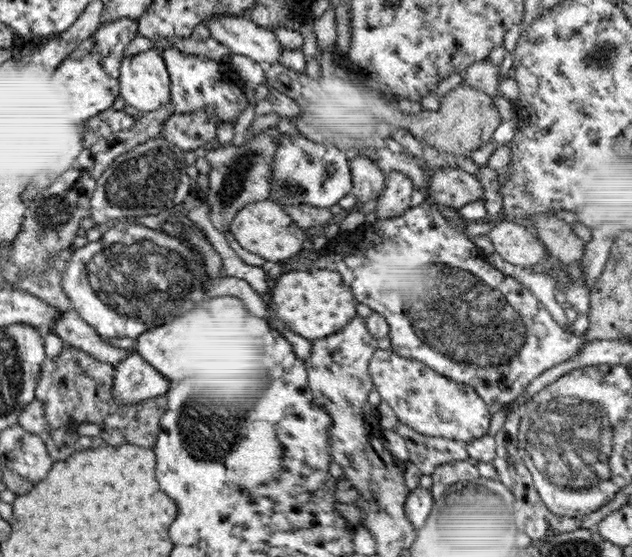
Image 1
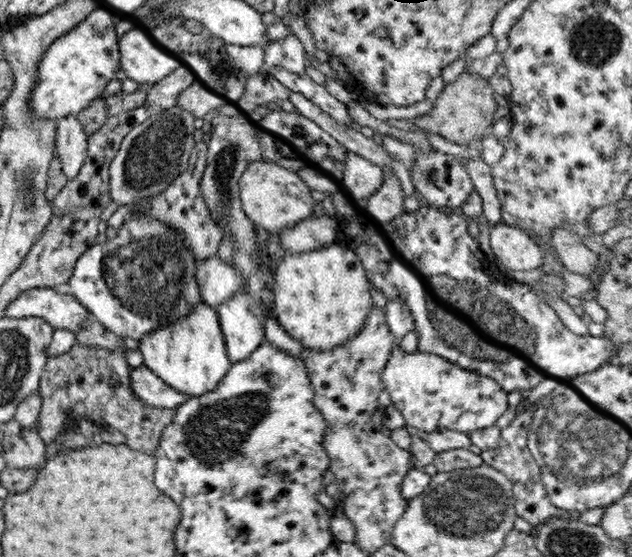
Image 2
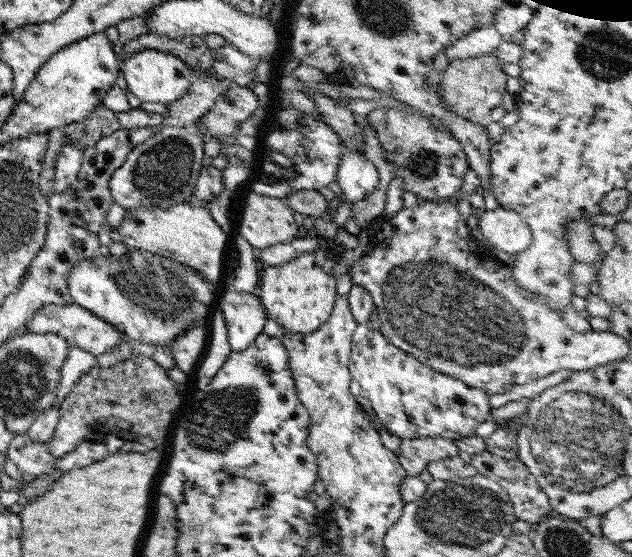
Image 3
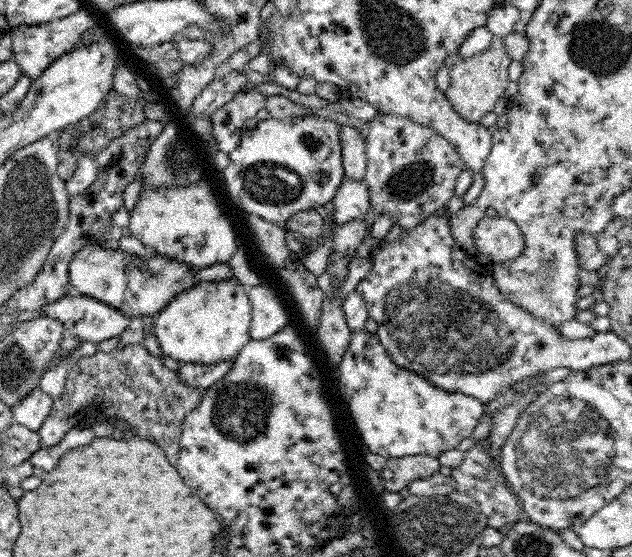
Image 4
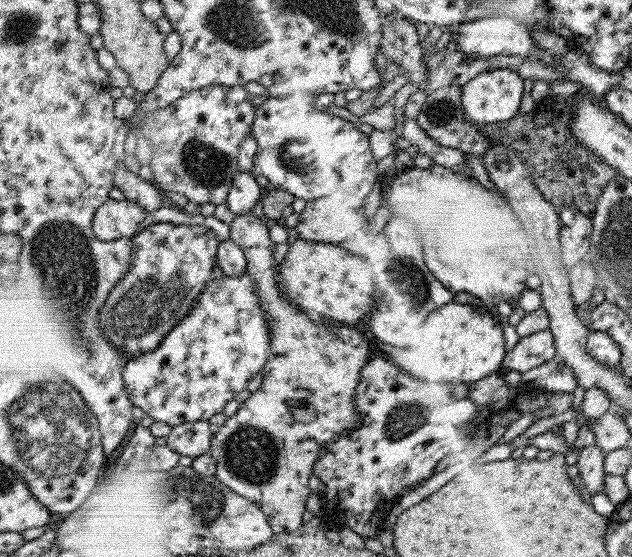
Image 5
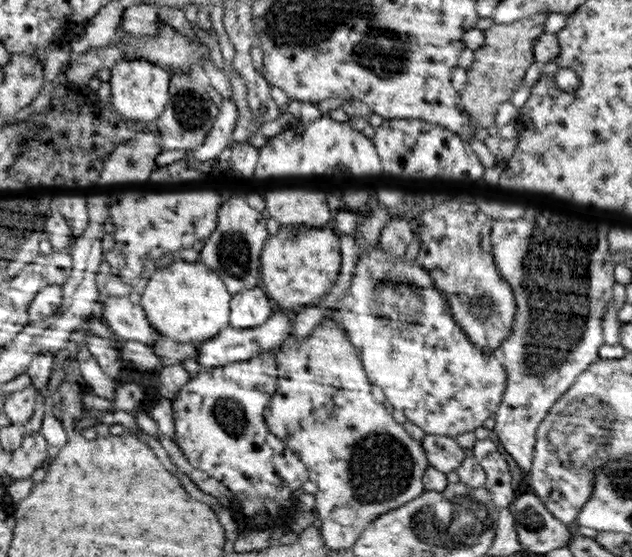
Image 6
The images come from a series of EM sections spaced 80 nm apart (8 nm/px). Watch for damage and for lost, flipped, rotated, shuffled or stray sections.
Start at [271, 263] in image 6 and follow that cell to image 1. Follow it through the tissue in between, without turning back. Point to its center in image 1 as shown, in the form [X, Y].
[312, 302]

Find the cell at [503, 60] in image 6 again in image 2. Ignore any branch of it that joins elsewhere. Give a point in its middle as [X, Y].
[463, 114]

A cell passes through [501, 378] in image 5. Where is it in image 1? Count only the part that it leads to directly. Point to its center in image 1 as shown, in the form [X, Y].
[74, 387]

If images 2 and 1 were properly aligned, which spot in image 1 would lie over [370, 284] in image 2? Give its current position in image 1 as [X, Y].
[351, 291]

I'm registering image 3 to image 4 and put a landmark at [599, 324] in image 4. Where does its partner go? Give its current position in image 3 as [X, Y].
[608, 323]

